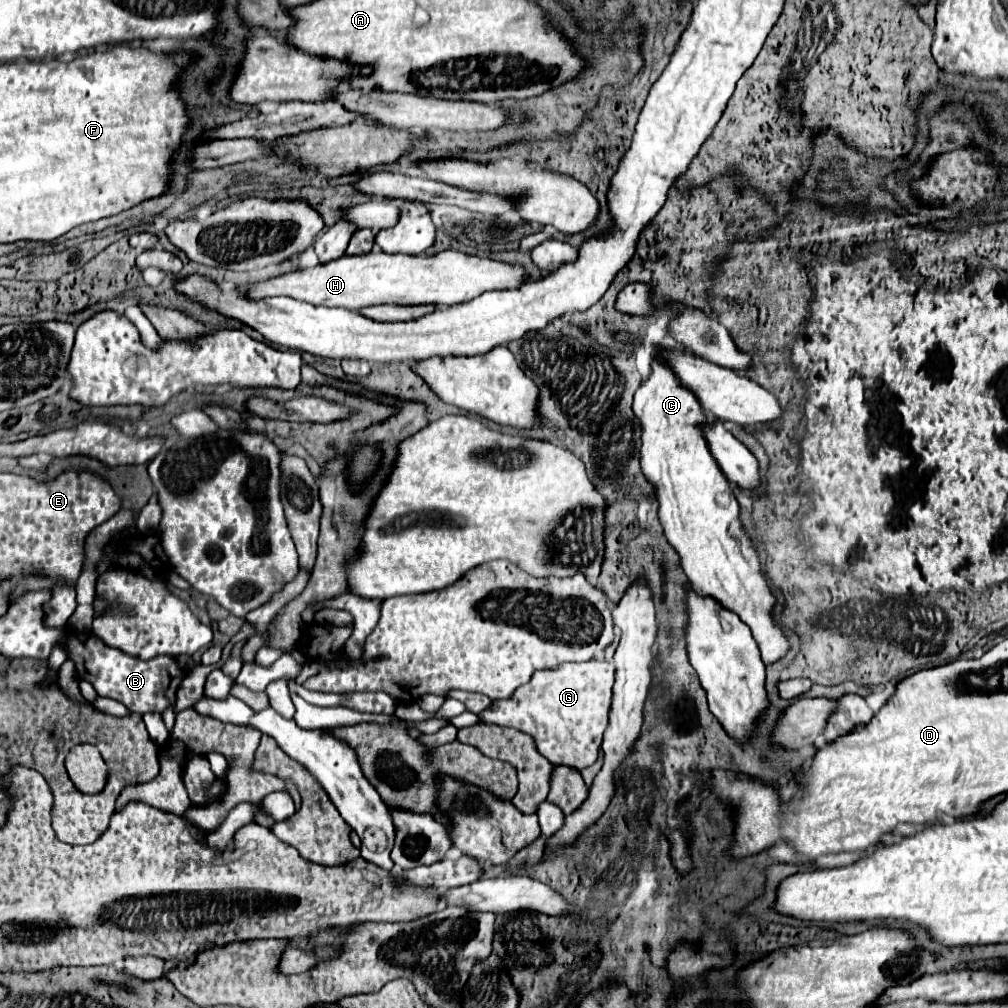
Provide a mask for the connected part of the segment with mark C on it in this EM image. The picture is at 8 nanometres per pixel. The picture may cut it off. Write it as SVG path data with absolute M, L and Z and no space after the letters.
M662 357L652 361L650 377L638 387L634 413L642 423L642 471L656 487L664 535L678 551L692 589L712 597L750 627L764 665L780 661L790 651L790 643L772 619L776 597L762 575L760 555L742 527L734 491L712 459L702 433L714 419L704 413L696 395L678 381Z

